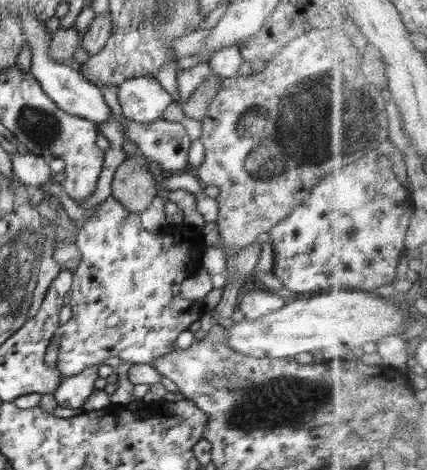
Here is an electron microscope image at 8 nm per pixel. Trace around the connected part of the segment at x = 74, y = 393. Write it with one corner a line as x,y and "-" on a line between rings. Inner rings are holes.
92,365
81,373
61,380
53,392
57,403
61,407
82,408
85,400
95,391
95,380
98,376
99,365

